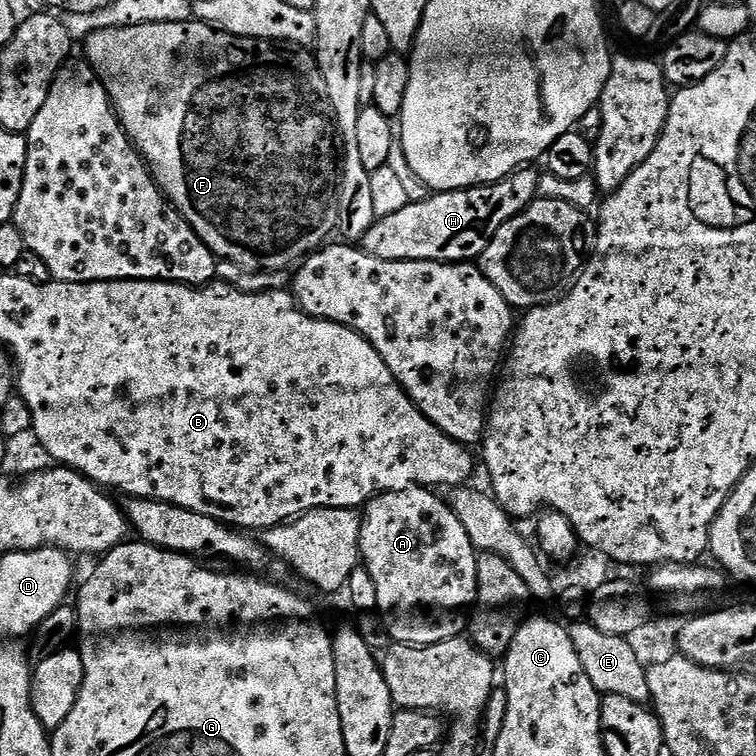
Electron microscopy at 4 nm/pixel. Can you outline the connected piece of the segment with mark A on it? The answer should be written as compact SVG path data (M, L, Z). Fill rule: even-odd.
M406 488L397 492L381 492L372 497L362 509L362 519L360 521L360 559L363 567L368 569L370 578L374 578L374 586L378 586L378 602L376 607L381 616L388 621L388 633L392 635L393 641L397 644L437 644L443 640L453 639L457 634L463 633L466 628L464 616L460 611L471 609L476 602L476 547L470 542L470 534L466 534L466 529L462 522L449 510L447 503L443 499L436 497L435 491L422 488Z

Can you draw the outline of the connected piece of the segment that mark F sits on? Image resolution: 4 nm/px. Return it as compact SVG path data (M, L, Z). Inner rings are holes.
M195 18L182 22L150 22L138 26L107 28L87 33L82 43L83 59L93 68L108 92L120 124L132 139L136 151L144 157L149 172L156 179L156 185L186 218L188 225L196 231L198 238L202 238L217 261L229 260L248 272L288 270L325 247L329 239L327 236L337 231L340 222L338 206L342 179L342 144L340 132L336 129L336 115L330 106L330 94L326 94L326 81L323 80L322 70L311 51L299 46L281 46L271 40L232 36Z

